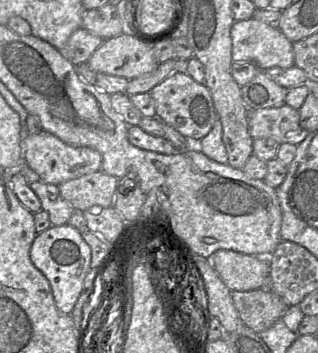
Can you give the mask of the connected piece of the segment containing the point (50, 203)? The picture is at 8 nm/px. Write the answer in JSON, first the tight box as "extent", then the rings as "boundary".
{"extent":[16,161,75,225],"boundary":[[[23,161],[16,170],[25,176],[30,188],[39,198],[42,210],[48,213],[51,225],[68,224],[75,209],[61,196],[58,185],[43,182]]]}

